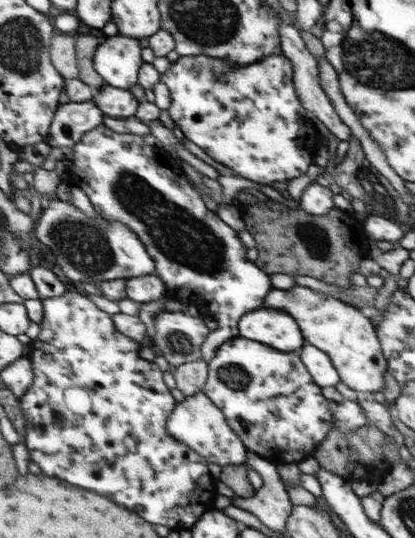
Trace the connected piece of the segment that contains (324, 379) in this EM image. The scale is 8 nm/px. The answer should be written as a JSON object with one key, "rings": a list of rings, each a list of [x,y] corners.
{"rings":[[[306,343],[300,349],[300,354],[309,373],[319,386],[334,387],[340,383],[342,378],[340,378],[340,373],[336,370],[336,366],[328,353],[315,345]]]}

